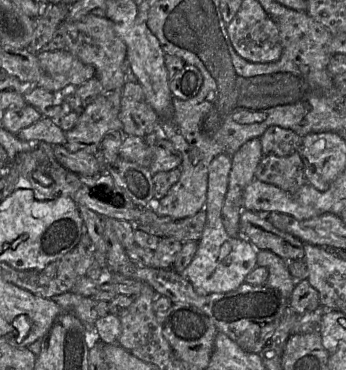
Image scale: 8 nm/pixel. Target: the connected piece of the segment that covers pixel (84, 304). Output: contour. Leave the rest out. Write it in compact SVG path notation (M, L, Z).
M71 291L52 297L64 311L75 314L86 329L86 341L91 349L98 337L94 330L94 322L98 318L95 310L95 301L92 297L85 297Z

